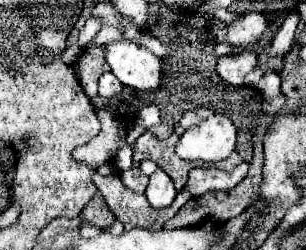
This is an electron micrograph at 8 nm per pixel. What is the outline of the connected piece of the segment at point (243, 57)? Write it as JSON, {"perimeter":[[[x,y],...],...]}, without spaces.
{"perimeter":[[[242,50],[238,56],[220,56],[218,74],[232,86],[242,86],[244,76],[258,66],[258,54],[254,50]]]}

